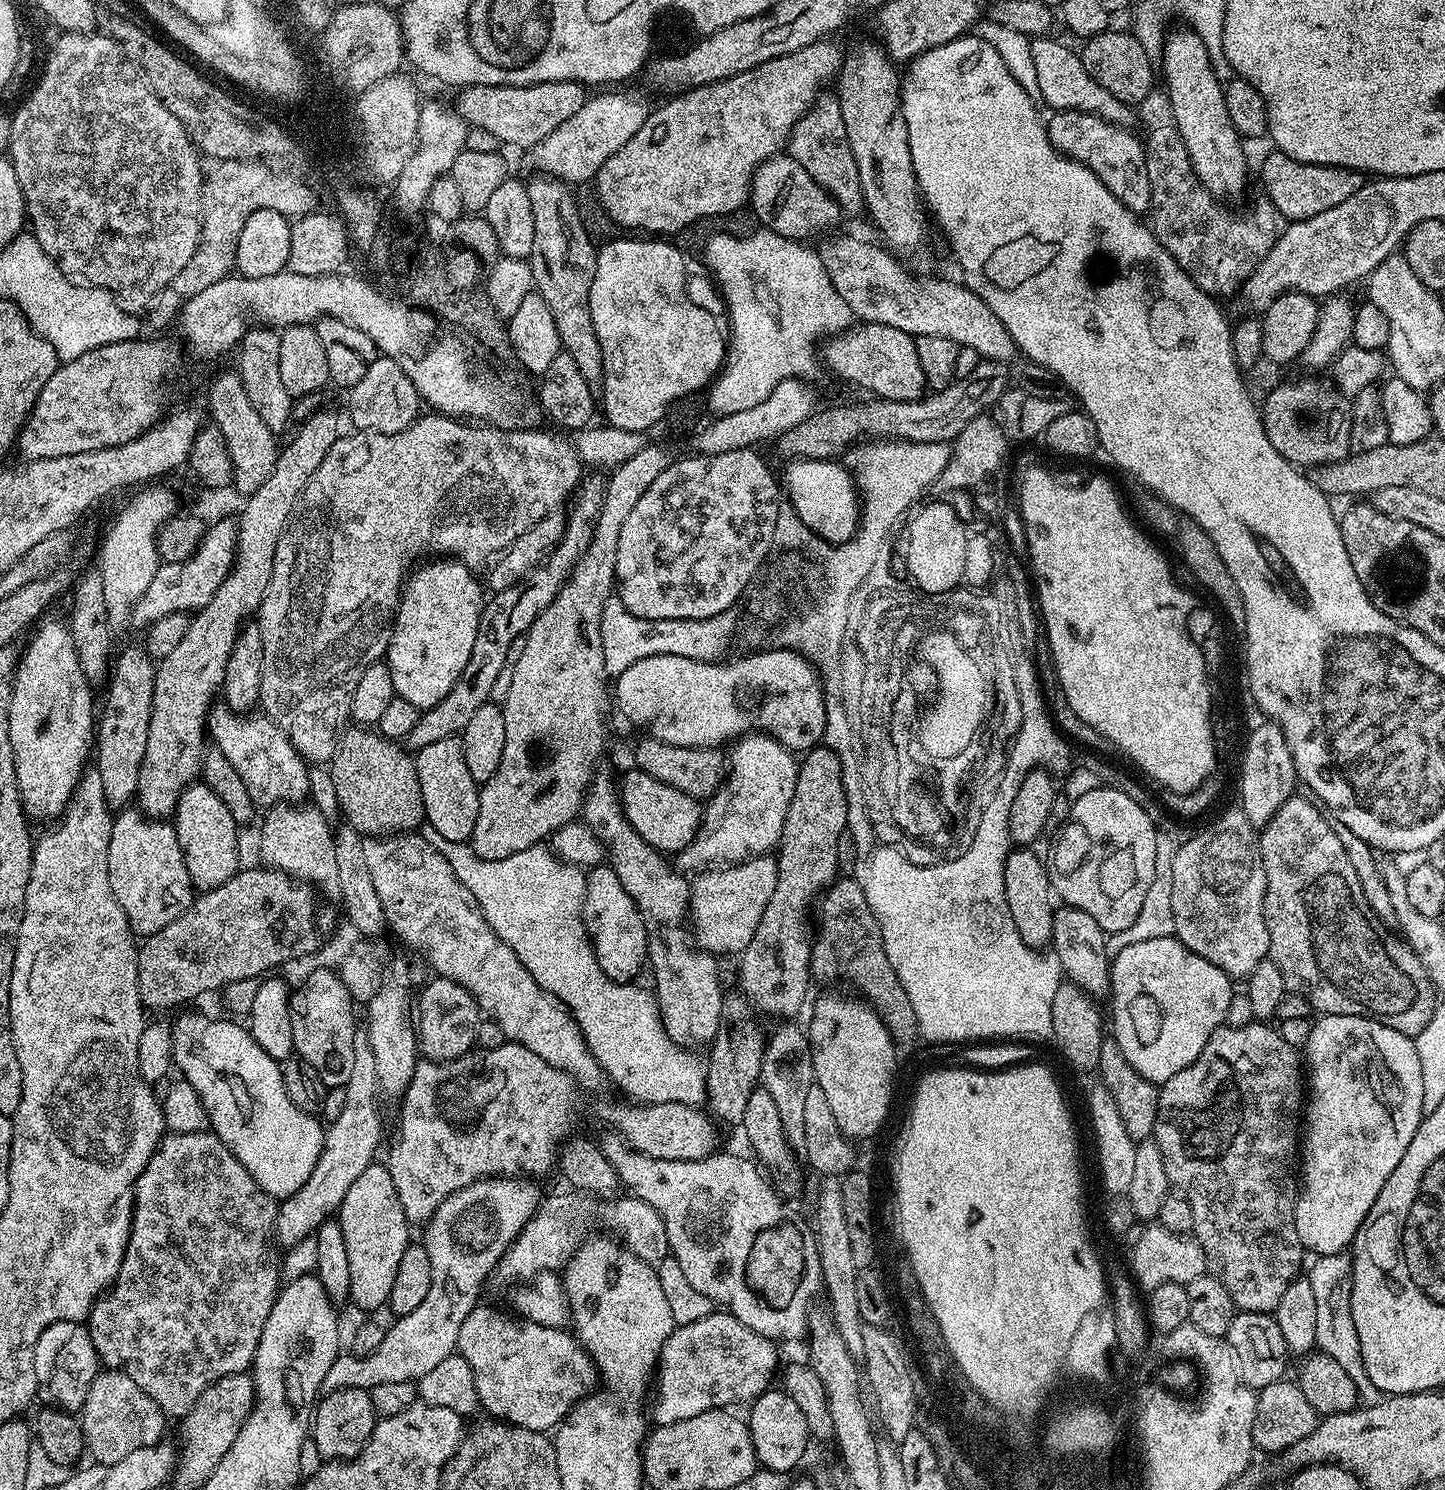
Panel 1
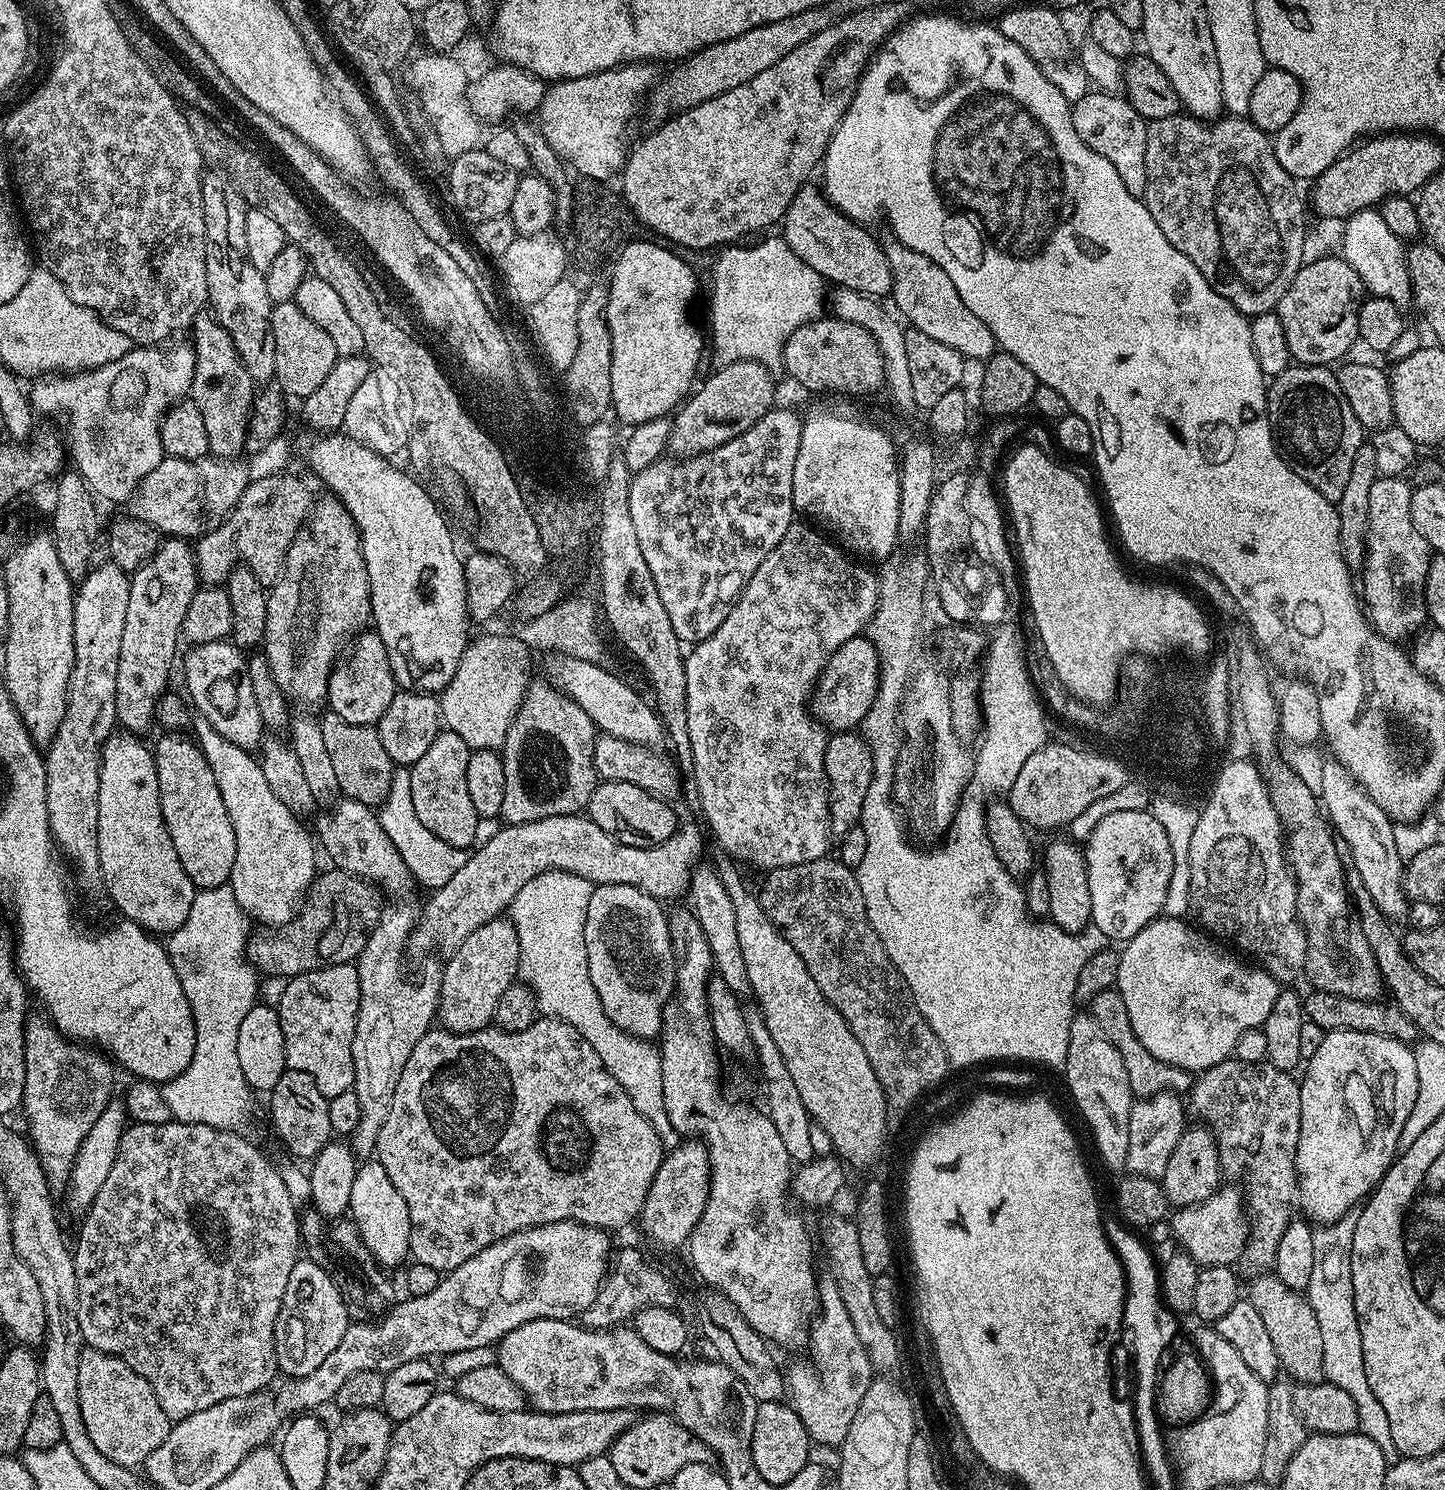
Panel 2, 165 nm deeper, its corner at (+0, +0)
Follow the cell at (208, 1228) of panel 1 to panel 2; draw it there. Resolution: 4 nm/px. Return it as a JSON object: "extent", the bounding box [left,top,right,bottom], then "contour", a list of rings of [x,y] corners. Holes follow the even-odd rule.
{"extent":[72,1119,302,1422],"contour":[[[170,1119],[167,1124],[158,1125],[129,1123],[122,1134],[121,1145],[118,1146],[118,1154],[114,1158],[110,1174],[107,1175],[106,1182],[103,1182],[102,1188],[97,1197],[94,1198],[92,1205],[83,1213],[82,1219],[84,1221],[80,1224],[80,1237],[77,1238],[76,1244],[74,1240],[72,1261],[74,1262],[74,1278],[78,1278],[78,1326],[82,1326],[82,1338],[85,1345],[94,1350],[102,1350],[102,1354],[114,1354],[118,1358],[122,1358],[122,1362],[126,1362],[126,1366],[130,1366],[130,1370],[142,1374],[142,1378],[146,1378],[146,1382],[150,1382],[150,1386],[158,1398],[158,1406],[162,1406],[162,1410],[166,1410],[168,1419],[173,1422],[184,1420],[190,1414],[198,1414],[198,1410],[210,1410],[210,1406],[218,1406],[218,1402],[226,1402],[226,1398],[253,1396],[255,1392],[265,1391],[269,1387],[267,1384],[275,1376],[278,1376],[276,1367],[276,1323],[282,1306],[282,1298],[286,1294],[286,1282],[290,1282],[290,1270],[294,1270],[296,1261],[301,1259],[302,1256],[302,1241],[300,1239],[301,1213],[296,1212],[296,1200],[292,1197],[292,1192],[288,1189],[283,1174],[247,1140],[248,1138],[247,1135],[238,1132],[227,1132],[226,1130],[218,1130],[214,1126],[202,1126],[201,1124],[183,1124],[180,1120],[173,1119]]]}

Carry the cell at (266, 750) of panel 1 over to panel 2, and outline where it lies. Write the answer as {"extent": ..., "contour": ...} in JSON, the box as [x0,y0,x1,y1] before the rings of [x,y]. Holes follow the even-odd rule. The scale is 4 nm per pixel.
{"extent":[184,640,266,750],"contour":[[[228,640],[194,644],[187,650],[189,652],[184,660],[184,684],[188,687],[186,696],[191,707],[199,715],[204,716],[222,734],[222,738],[230,738],[234,746],[242,746],[249,750],[259,749],[265,739],[266,729],[262,722],[262,714],[258,714],[258,702],[254,698],[254,689],[250,687],[250,674],[245,653]]]}

